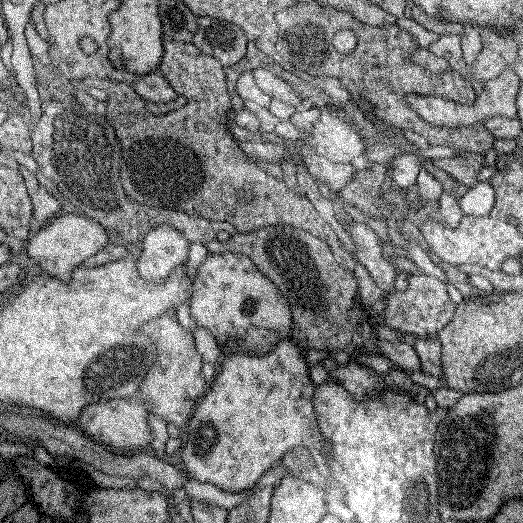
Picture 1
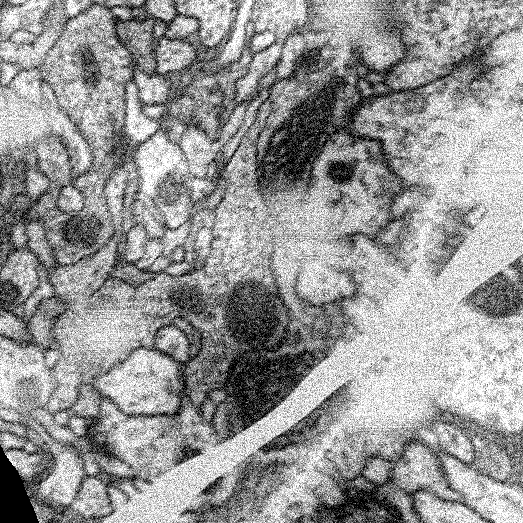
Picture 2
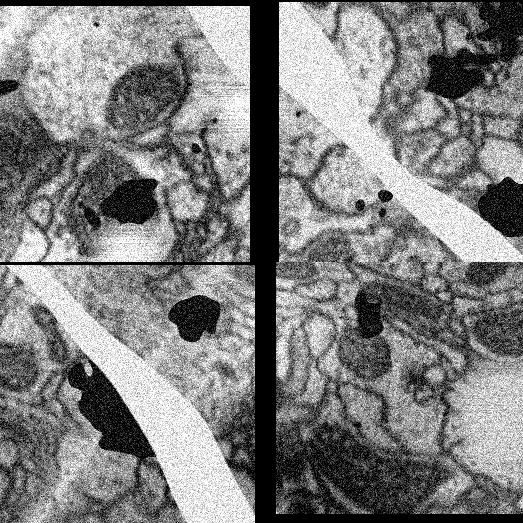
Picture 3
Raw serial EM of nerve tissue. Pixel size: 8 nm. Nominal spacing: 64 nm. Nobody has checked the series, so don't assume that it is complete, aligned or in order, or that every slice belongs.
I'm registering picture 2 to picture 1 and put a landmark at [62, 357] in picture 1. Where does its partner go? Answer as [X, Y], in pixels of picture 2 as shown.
[498, 344]

